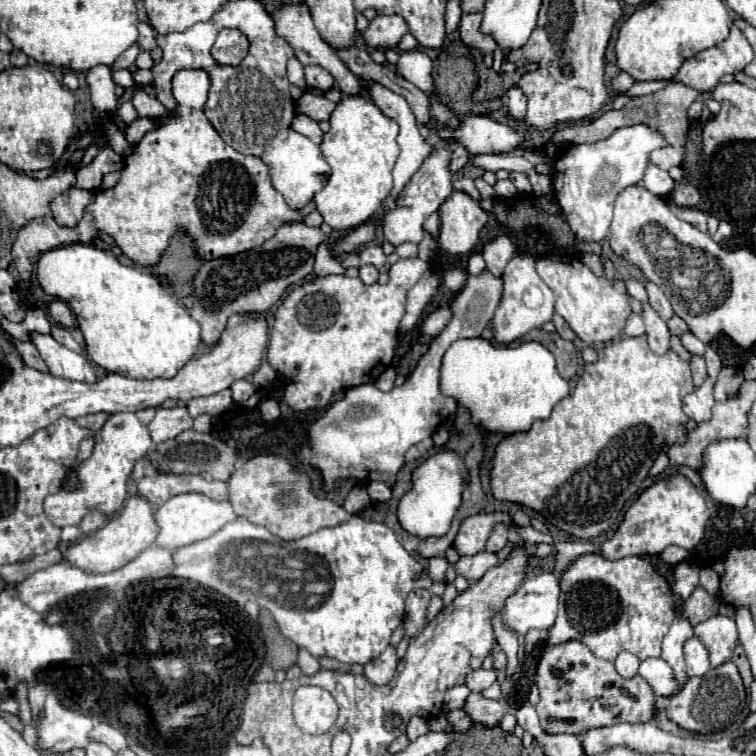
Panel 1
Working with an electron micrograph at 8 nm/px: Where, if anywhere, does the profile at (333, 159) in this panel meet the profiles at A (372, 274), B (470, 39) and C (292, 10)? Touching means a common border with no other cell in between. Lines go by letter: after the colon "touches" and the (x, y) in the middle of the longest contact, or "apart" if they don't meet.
A: apart
B: apart
C: touches (354, 93)

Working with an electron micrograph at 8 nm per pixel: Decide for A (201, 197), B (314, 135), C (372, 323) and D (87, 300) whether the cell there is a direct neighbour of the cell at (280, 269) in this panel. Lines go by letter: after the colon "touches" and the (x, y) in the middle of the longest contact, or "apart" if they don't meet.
A: touches (256, 246)
B: apart
C: touches (291, 287)
D: touches (198, 325)

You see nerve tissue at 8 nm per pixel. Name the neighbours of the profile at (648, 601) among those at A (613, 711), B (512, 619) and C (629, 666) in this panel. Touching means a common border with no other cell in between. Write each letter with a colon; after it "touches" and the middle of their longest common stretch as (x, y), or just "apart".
A: touches (583, 644)
B: touches (558, 605)
C: touches (628, 651)

